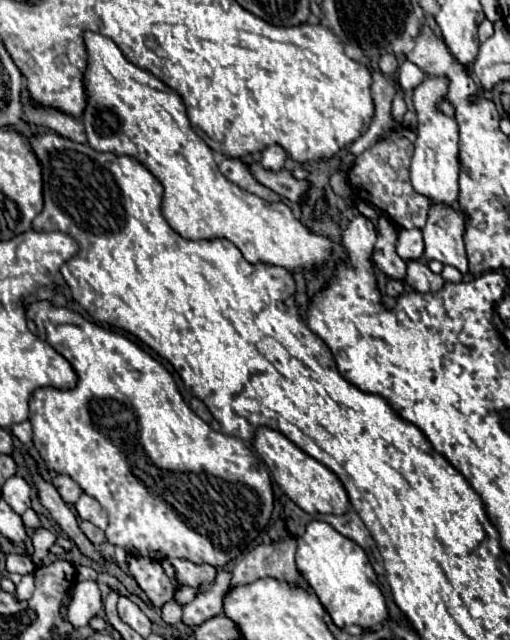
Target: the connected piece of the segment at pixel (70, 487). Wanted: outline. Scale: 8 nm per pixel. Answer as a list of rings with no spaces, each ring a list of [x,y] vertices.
[[[56,475],[56,477],[52,479],[52,483],[56,485],[60,497],[62,497],[66,503],[76,503],[78,497],[82,495],[80,485],[78,485],[74,479],[70,479],[68,475]]]

